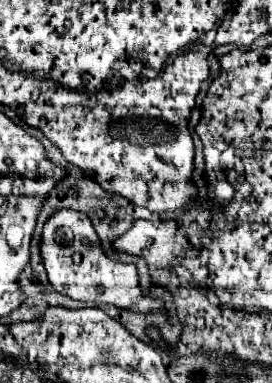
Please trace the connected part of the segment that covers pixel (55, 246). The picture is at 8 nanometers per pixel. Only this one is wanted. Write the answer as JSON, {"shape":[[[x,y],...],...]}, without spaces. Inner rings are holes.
{"shape":[[[56,209],[44,225],[40,239],[40,255],[48,273],[48,281],[60,295],[68,295],[76,301],[90,303],[114,303],[122,309],[132,309],[136,313],[162,311],[164,303],[144,297],[138,285],[136,265],[118,263],[104,255],[100,239],[86,213],[74,209]]]}

